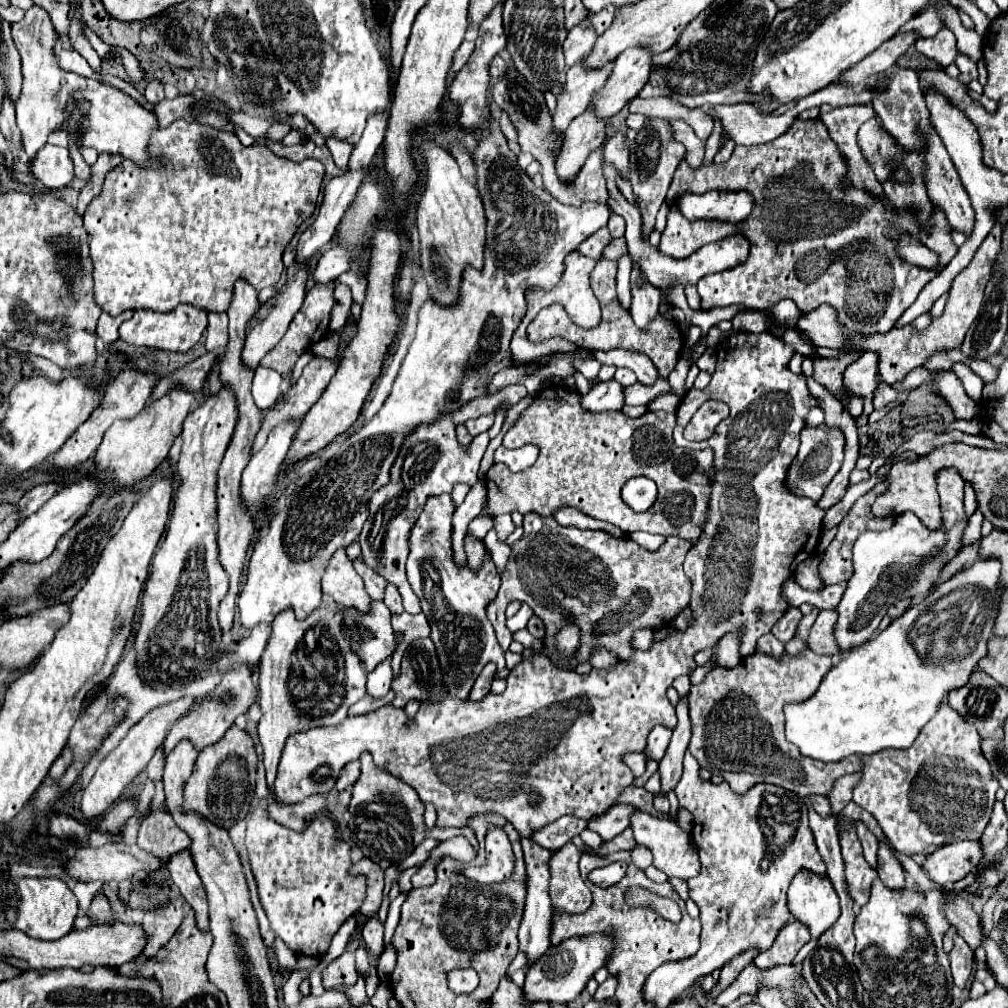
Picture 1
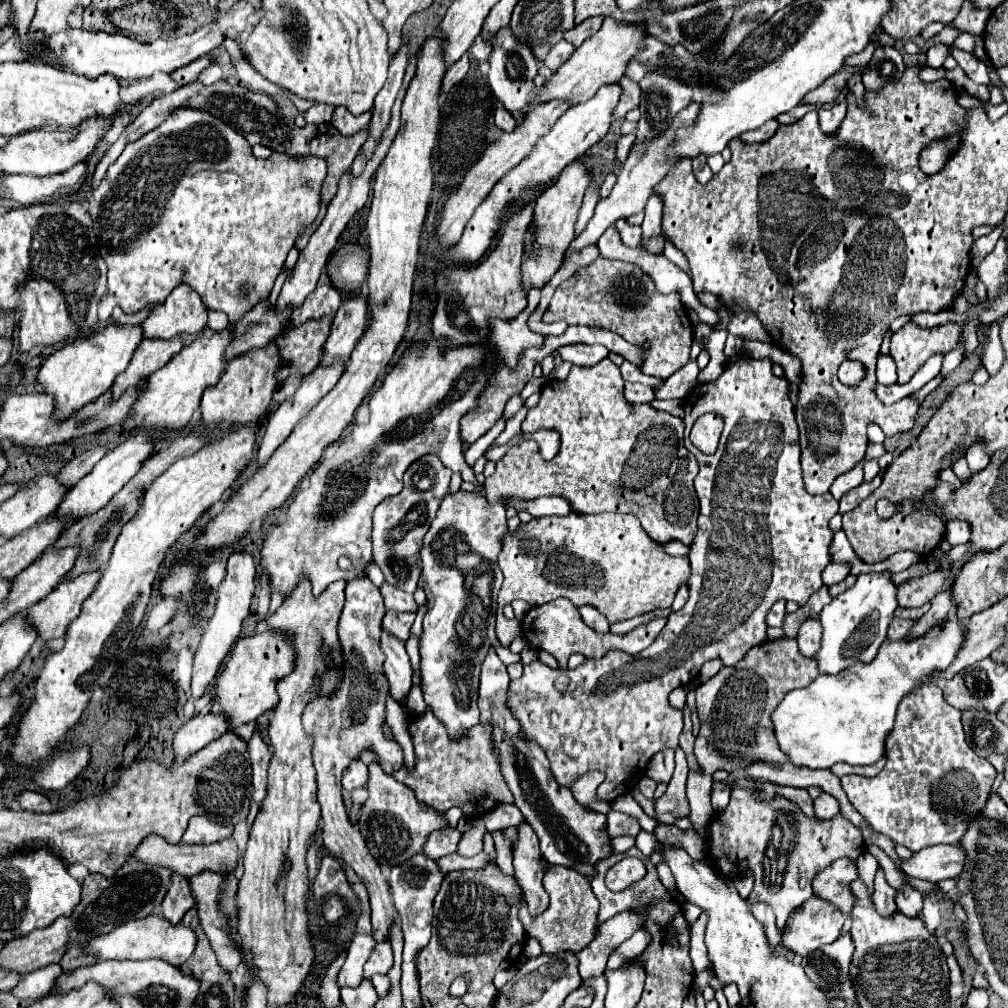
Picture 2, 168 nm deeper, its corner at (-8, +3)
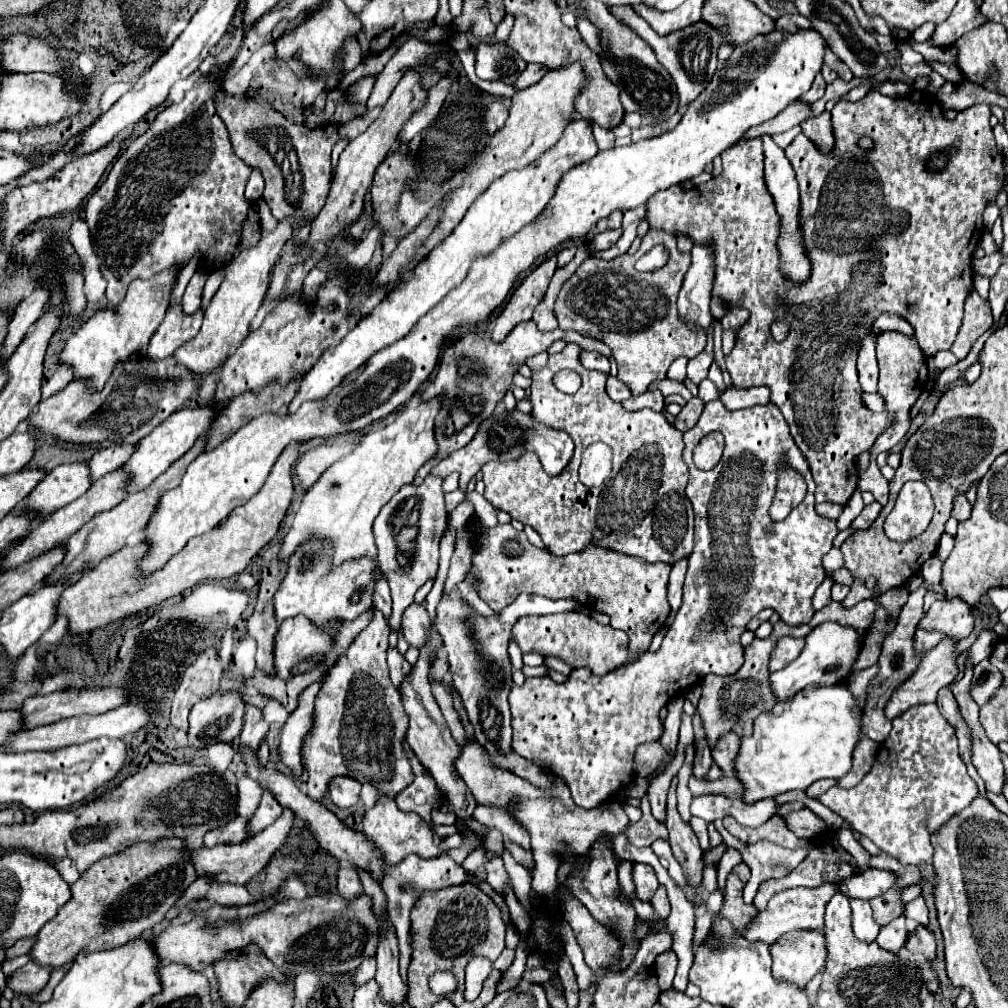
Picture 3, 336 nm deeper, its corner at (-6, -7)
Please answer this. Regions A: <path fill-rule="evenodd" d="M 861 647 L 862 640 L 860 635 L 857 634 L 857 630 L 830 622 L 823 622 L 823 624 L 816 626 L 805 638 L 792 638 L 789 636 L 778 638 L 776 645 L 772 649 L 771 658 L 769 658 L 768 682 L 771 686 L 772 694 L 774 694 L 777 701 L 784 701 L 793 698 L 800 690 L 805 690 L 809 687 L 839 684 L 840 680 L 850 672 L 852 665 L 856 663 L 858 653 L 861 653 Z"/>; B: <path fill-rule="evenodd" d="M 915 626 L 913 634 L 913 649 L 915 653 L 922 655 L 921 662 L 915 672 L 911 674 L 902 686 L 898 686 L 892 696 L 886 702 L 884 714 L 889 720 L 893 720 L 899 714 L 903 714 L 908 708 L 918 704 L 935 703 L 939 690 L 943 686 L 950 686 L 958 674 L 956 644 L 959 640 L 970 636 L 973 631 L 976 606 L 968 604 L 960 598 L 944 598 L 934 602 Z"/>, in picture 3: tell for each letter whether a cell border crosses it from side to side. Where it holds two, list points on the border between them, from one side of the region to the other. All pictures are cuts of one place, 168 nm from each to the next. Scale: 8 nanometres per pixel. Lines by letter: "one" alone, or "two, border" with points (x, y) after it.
A: two, border (805, 638), (801, 651), (792, 661), (781, 669), (769, 673)
B: two, border (957, 642), (944, 638), (922, 655)

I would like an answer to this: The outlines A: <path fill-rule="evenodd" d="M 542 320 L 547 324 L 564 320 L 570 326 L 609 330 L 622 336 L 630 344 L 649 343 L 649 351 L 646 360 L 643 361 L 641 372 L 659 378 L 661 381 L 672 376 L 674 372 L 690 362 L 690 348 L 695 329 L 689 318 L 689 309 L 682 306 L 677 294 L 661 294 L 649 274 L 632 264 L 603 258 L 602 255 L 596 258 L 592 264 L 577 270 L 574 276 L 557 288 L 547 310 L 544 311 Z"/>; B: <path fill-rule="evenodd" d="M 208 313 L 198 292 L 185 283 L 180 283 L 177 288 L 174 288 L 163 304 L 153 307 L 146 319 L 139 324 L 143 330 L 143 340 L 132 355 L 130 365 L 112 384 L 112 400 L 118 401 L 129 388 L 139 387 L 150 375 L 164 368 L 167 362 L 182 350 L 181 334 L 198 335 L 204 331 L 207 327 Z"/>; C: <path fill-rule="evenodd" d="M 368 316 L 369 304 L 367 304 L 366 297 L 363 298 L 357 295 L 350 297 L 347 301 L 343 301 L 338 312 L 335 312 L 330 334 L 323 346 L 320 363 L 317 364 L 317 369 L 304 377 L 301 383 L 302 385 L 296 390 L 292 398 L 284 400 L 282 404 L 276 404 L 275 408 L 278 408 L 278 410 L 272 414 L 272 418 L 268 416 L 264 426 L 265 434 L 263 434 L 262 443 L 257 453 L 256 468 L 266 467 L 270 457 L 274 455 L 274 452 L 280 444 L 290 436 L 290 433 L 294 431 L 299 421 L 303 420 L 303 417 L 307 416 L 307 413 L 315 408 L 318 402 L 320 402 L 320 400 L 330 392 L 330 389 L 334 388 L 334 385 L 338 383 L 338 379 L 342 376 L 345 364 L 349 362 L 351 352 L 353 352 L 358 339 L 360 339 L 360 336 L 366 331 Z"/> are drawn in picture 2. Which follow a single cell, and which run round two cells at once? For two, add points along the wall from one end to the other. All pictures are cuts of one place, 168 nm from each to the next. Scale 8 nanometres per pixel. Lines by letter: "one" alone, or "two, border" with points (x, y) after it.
A: one
B: two, border (179, 335), (168, 339), (143, 339)
C: two, border (344, 364), (336, 362), (327, 366), (317, 367)

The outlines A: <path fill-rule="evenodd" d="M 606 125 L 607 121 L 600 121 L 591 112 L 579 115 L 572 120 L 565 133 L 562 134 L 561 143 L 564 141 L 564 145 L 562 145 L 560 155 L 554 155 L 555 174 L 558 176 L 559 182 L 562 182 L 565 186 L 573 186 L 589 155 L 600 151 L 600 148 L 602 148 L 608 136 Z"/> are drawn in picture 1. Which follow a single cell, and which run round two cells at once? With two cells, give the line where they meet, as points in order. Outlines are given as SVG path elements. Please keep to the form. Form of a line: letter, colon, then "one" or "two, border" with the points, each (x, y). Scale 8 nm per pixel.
A: one

